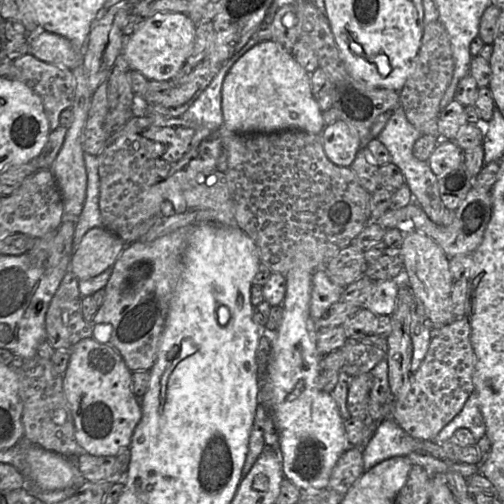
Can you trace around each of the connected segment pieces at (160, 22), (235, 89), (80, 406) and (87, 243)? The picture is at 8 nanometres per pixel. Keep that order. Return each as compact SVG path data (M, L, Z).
M158 12L144 18L138 29L126 37L122 54L131 70L144 75L148 81L170 81L191 55L195 44L196 25L185 14Z
M274 41L259 42L231 67L222 86L222 113L223 126L239 134L286 130L321 134L326 126L312 94L310 74Z
M94 337L84 338L70 350L70 359L63 374L63 392L73 417L75 439L86 453L94 456L116 456L129 448L132 435L141 420L138 397L132 390L132 371L116 349Z
M102 226L93 227L74 248L69 270L79 280L93 278L113 266L125 245L114 232Z

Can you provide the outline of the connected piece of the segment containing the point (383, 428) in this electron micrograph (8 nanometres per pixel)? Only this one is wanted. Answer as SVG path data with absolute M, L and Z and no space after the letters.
M388 416L379 423L372 438L363 448L364 472L386 459L395 456L407 457L411 452L419 450L423 441L427 440L411 437L393 416Z

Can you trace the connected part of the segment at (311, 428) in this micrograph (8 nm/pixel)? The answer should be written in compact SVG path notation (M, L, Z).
M293 266L285 275L286 291L283 318L276 330L270 349L270 362L264 384L261 384L261 403L271 408L279 437L284 478L300 491L320 491L328 485L331 472L343 452L347 450L344 419L330 393L318 387L321 355L316 347L318 330L310 316L310 299L314 269Z

